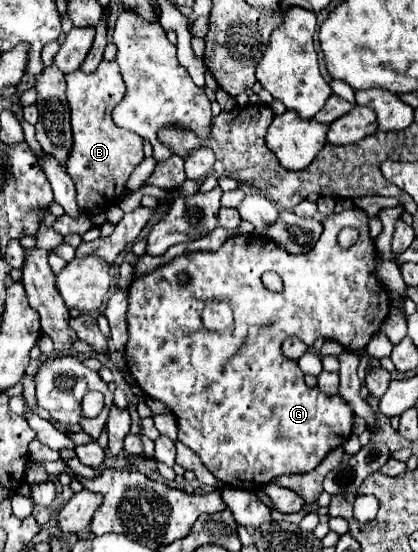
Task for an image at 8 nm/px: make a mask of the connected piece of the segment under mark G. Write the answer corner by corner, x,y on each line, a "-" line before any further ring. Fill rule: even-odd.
352,209
352,211
342,211
342,213
336,213
336,215
330,215
324,219
324,233
322,237
318,239
318,243
314,245
314,249
310,253
302,253
302,255
292,255
288,253
286,249
278,247
274,241
270,239
262,239
254,233
250,235
236,235
232,239
228,239
224,243
222,249
214,251
214,253
208,253
208,251
196,251
196,253
186,253
186,255
180,255
176,259
172,259
170,263
166,265
160,265
156,267
152,273
146,273
146,275
140,275
132,281
130,289
128,289
128,311
126,311
126,321
128,321
128,343
126,343
126,351
124,351
124,359
126,359
126,365
128,365
128,371
130,375
134,377
134,381
138,383
138,387
152,399
158,399
162,403
166,403
172,413
176,415
176,421
178,421
178,441
182,441
186,447
190,447
204,463
204,467
218,479
222,481
224,485
230,485
234,489
246,489
246,491
258,491
262,489
264,485
268,485
270,481
274,481
276,477
280,475
294,475
294,473
308,473
312,469
316,469
320,465
320,461
336,447
344,445
350,435
352,435
352,425
354,425
354,411
352,411
352,405
348,405
340,395
326,395
322,393
320,389
310,389
306,387
304,383
304,373
300,367
296,367
296,361
288,359
282,355
282,341
290,335
302,339
306,345
312,345
316,337
326,337
326,339
334,339
338,341
340,345
344,345
348,351
360,351
368,345
370,337
374,333
380,331
380,325
384,321
384,317
388,315
388,307
390,307
390,299
388,299
388,293
384,291
384,287
378,283
378,279
374,277
374,267
376,267
376,247
374,247
374,241
370,239
368,235
368,217
364,211
360,209
-
344,227
354,227
358,229
358,241
348,247
348,249
342,249
338,245
338,233
344,229
-
266,271
276,271
280,277
282,277
282,283
284,283
284,291
282,293
270,293
262,281
260,281
260,275
266,273
-
178,275
186,275
188,281
186,283
180,283
178,281
-
212,301
226,301
232,311
234,311
234,335
228,335
228,333
214,333
214,331
208,331
202,327
202,309
206,305
210,305
-
250,339
250,347
242,347
244,341

